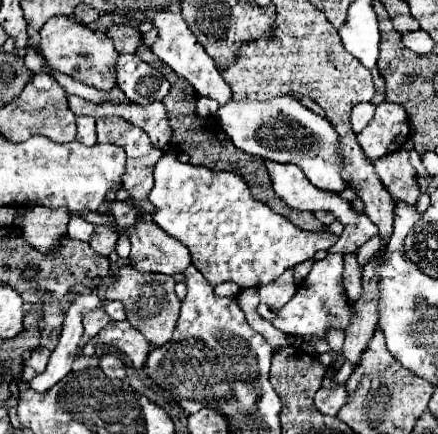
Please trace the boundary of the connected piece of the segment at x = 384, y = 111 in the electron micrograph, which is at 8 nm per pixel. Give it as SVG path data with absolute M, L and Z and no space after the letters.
M379 103L373 121L357 135L357 141L367 159L375 161L383 155L389 155L405 143L409 135L407 113L401 105Z

